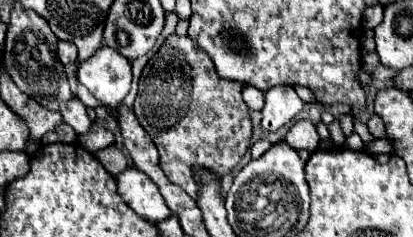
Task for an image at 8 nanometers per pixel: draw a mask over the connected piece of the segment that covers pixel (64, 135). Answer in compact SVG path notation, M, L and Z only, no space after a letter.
M62 121L60 127L56 127L52 133L42 137L42 143L54 143L54 141L64 141L64 143L74 143L76 141L76 131Z

